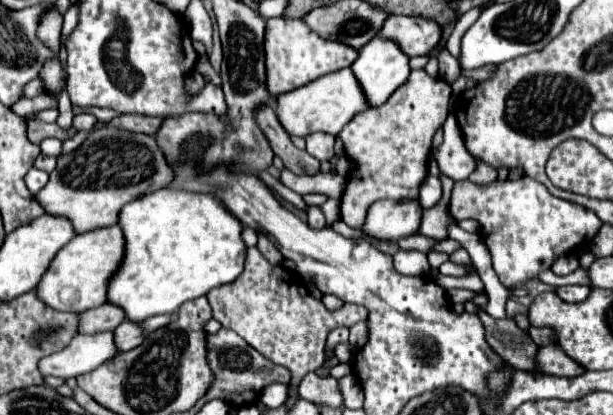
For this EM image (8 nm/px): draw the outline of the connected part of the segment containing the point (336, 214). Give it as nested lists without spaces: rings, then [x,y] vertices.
[[[329,198],[320,208],[326,218],[326,227],[331,227],[340,217],[340,200]]]

